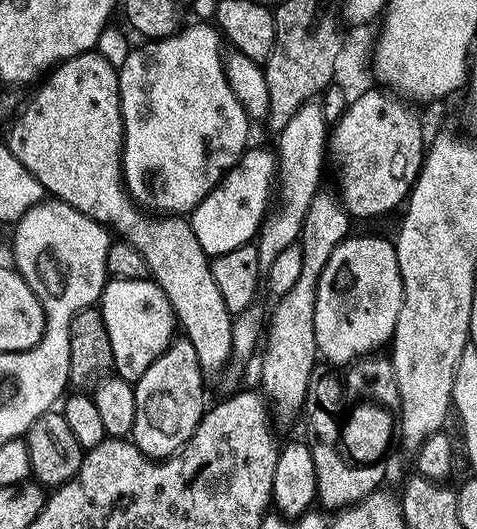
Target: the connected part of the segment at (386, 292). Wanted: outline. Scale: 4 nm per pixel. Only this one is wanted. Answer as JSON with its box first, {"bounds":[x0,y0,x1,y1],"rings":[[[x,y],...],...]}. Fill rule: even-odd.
{"bounds":[315,235,403,365],"rings":[[[350,235],[327,258],[317,287],[315,338],[317,350],[333,364],[352,365],[368,352],[393,339],[395,322],[403,306],[403,282],[399,274],[397,249],[392,239]]]}

